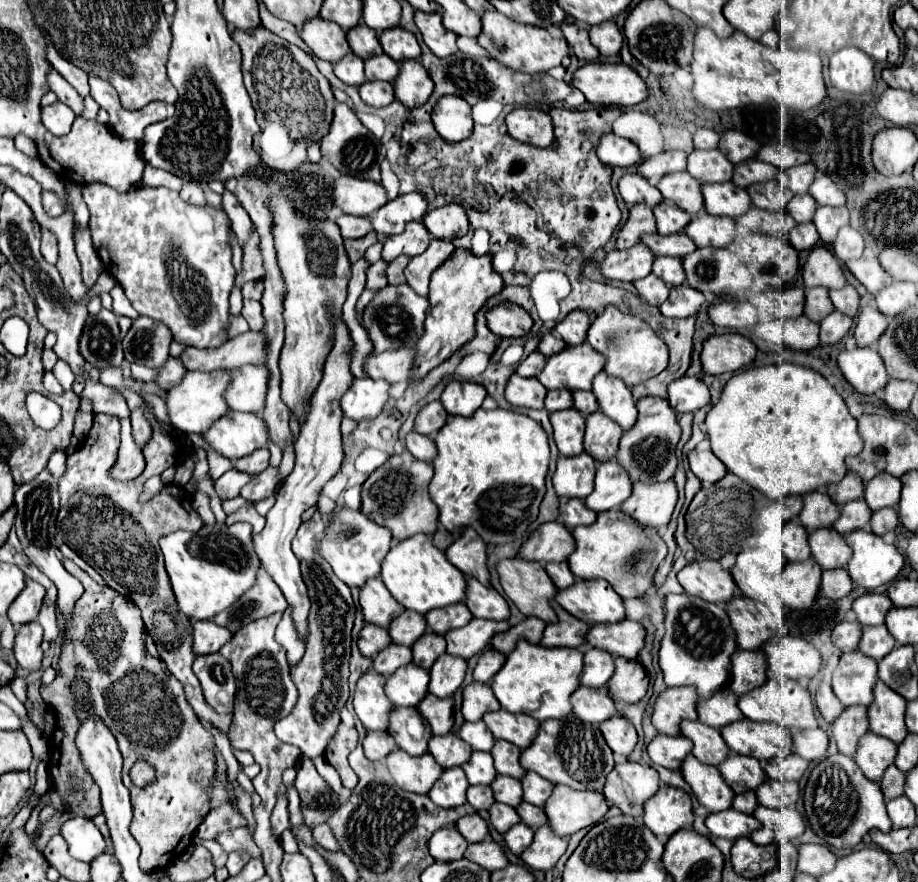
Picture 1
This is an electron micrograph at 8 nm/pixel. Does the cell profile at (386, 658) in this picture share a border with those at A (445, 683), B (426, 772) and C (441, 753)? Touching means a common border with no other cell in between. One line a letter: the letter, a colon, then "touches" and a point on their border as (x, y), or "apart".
A: apart
B: apart
C: apart

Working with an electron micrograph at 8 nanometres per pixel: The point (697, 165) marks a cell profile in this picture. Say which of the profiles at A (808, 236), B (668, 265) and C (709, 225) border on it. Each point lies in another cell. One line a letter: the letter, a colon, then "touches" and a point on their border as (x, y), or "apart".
A: apart
B: apart
C: apart

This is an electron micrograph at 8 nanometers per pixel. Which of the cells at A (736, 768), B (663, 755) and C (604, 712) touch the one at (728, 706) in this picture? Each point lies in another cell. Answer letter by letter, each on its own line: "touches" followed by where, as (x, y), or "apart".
A: apart
B: apart
C: apart

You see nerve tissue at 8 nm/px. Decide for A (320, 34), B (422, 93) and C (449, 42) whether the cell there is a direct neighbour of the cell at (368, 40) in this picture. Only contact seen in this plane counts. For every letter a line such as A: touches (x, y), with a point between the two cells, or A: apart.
A: touches (347, 42)
B: apart
C: apart

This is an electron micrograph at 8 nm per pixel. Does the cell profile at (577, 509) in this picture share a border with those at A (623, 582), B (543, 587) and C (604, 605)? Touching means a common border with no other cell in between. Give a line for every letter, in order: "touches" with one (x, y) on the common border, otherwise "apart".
A: touches (586, 524)
B: apart
C: apart

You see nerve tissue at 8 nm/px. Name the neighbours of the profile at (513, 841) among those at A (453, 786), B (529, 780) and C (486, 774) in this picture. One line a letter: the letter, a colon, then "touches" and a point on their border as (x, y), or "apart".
A: apart
B: apart
C: apart

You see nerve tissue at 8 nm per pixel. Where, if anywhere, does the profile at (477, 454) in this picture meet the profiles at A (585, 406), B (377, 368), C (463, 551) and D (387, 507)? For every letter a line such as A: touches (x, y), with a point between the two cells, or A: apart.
A: apart
B: apart
C: touches (477, 534)
D: touches (431, 497)

